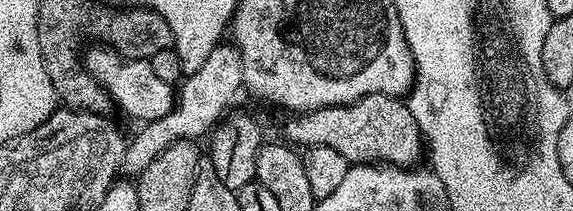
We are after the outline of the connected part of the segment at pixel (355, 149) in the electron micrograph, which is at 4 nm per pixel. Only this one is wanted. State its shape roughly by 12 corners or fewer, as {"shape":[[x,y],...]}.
{"shape":[[406,102],[290,116],[282,138],[348,164],[414,168],[425,140]]}

